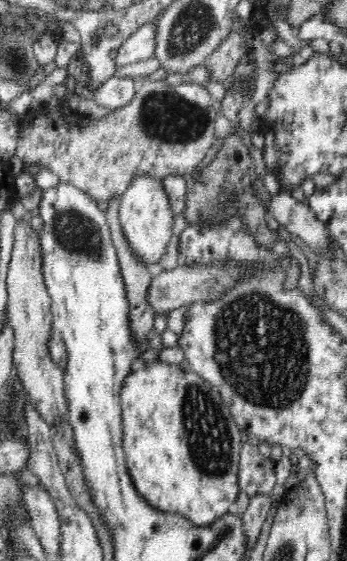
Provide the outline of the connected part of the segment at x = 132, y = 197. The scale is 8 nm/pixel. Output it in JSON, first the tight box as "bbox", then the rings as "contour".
{"bbox":[118,178,174,270],"contour":[[[137,178],[120,197],[118,223],[127,246],[133,252],[134,259],[141,265],[156,270],[159,259],[166,253],[172,237],[174,214],[162,182],[149,178]]]}

